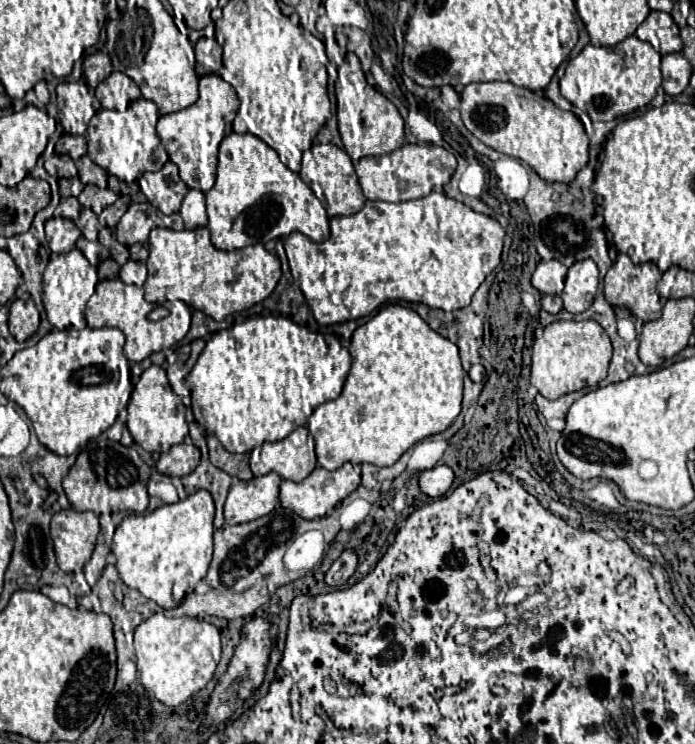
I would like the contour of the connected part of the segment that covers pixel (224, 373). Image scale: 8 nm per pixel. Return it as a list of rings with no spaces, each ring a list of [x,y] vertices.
[[[256,317],[236,323],[230,329],[214,333],[196,365],[188,373],[188,387],[192,393],[191,409],[195,421],[205,428],[207,435],[216,435],[230,453],[250,453],[266,441],[280,441],[294,429],[306,425],[312,411],[336,399],[344,387],[350,371],[350,353],[335,335],[320,335],[286,317]]]

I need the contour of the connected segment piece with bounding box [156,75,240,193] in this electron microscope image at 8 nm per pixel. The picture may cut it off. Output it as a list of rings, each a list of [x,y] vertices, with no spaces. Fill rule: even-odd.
[[[204,75],[200,77],[199,98],[194,105],[162,115],[158,119],[156,131],[168,157],[176,163],[182,181],[190,189],[210,191],[216,181],[216,163],[218,163],[218,145],[220,141],[232,133],[232,121],[236,117],[236,109],[240,105],[236,91],[228,85],[220,75]]]

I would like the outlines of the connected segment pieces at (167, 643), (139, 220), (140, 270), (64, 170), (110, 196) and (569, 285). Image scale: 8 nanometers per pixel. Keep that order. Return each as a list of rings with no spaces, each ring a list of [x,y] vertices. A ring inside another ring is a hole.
[[[154,613],[142,621],[134,631],[137,671],[146,691],[150,691],[164,705],[180,705],[194,693],[202,691],[214,677],[222,655],[220,631],[206,621],[192,617],[164,617]]]
[[[132,203],[116,225],[116,237],[122,245],[146,243],[148,233],[154,227],[170,227],[180,231],[184,229],[184,221],[178,213],[164,215],[150,203]]]
[[[128,261],[126,265],[122,265],[120,269],[120,279],[126,284],[137,285],[143,287],[148,276],[145,262]]]
[[[55,153],[45,161],[44,168],[51,176],[57,179],[70,178],[78,174],[74,160],[65,154]]]
[[[86,185],[77,198],[83,208],[92,209],[100,215],[107,206],[116,202],[117,195],[108,188],[100,189],[94,185]]]
[[[584,259],[572,265],[566,275],[566,287],[560,295],[564,309],[570,313],[582,313],[584,309],[588,309],[598,291],[598,283],[600,273],[592,259]]]

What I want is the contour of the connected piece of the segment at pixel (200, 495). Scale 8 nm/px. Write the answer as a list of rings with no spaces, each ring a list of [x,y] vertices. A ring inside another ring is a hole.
[[[196,491],[192,497],[178,501],[174,505],[162,505],[152,513],[128,515],[116,527],[112,553],[116,555],[116,569],[120,579],[130,587],[140,591],[144,597],[156,601],[164,609],[174,609],[180,605],[184,595],[204,579],[208,565],[212,561],[212,519],[214,501],[208,491]]]

